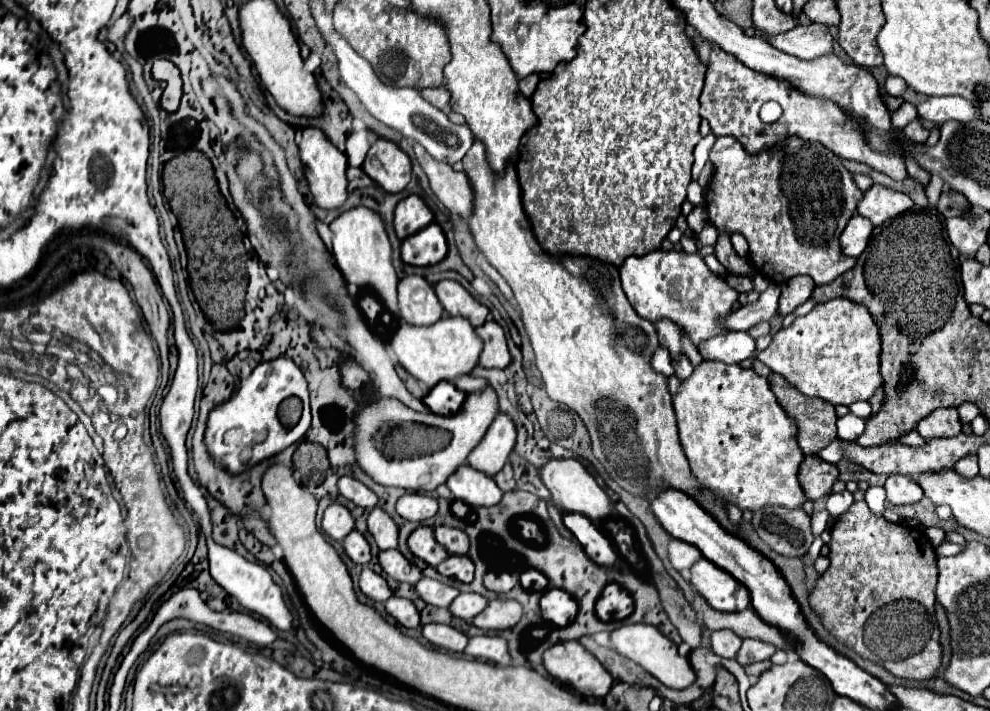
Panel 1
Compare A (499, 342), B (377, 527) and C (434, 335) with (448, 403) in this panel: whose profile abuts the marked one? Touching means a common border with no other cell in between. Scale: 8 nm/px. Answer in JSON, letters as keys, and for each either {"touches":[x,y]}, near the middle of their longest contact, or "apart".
{"A":"apart","B":"apart","C":{"touches":[442,381]}}

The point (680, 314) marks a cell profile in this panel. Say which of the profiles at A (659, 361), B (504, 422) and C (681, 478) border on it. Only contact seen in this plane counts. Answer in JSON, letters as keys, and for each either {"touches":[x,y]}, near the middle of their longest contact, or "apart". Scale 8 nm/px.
{"A":"apart","B":"apart","C":{"touches":[629,301]}}

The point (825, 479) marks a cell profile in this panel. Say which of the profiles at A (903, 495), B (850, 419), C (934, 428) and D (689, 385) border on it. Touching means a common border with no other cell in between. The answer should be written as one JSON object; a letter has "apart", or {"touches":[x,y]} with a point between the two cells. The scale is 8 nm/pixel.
{"A":"apart","B":"apart","C":"apart","D":{"touches":[798,479]}}

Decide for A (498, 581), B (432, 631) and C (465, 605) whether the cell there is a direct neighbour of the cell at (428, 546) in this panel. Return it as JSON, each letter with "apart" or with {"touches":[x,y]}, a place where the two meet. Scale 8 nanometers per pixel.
{"A":"apart","B":"apart","C":"apart"}

